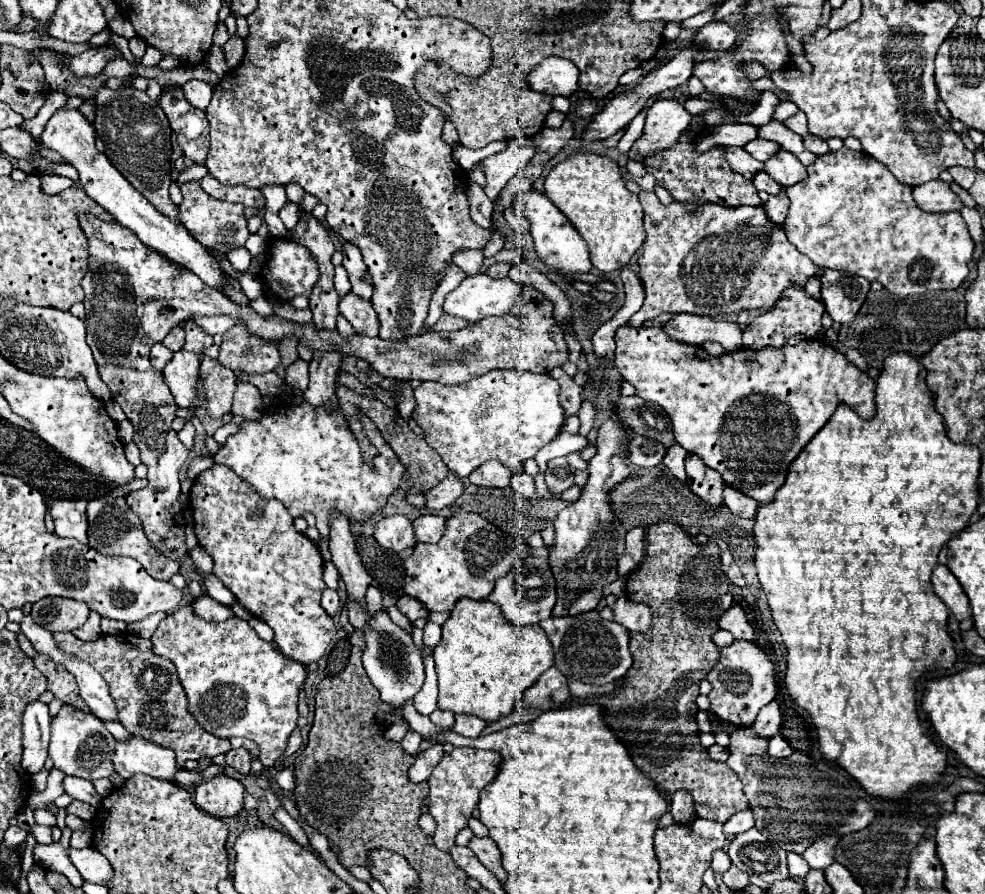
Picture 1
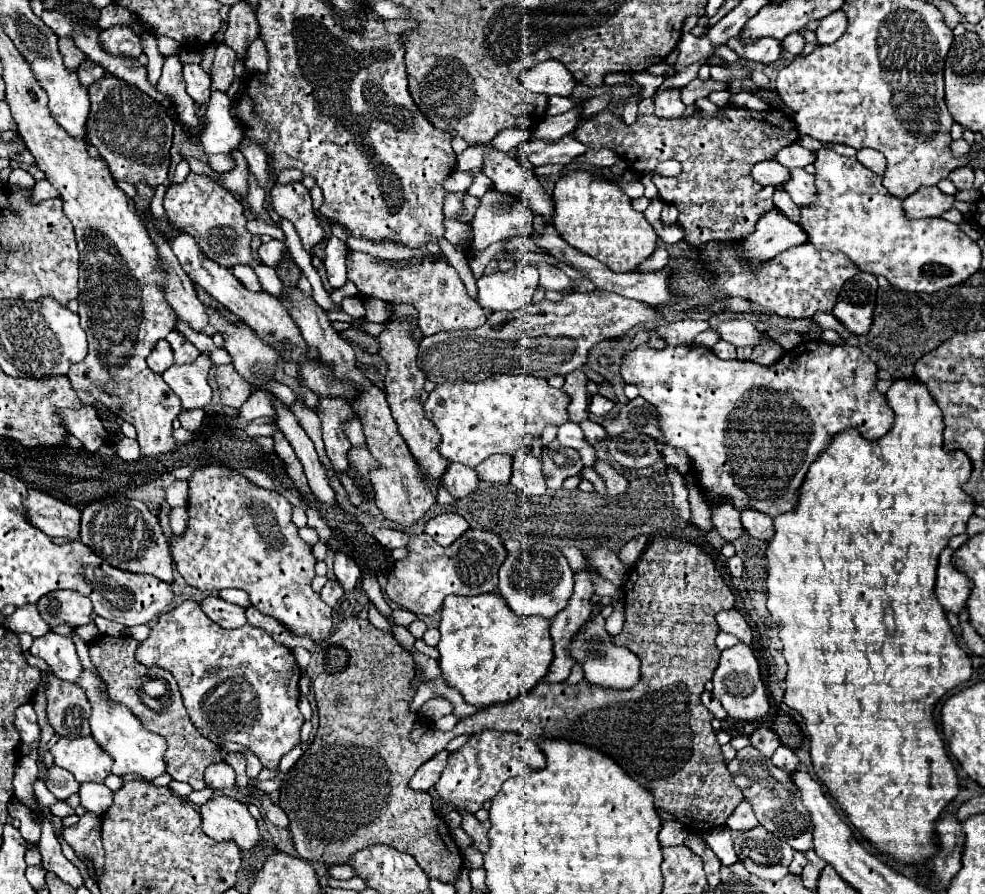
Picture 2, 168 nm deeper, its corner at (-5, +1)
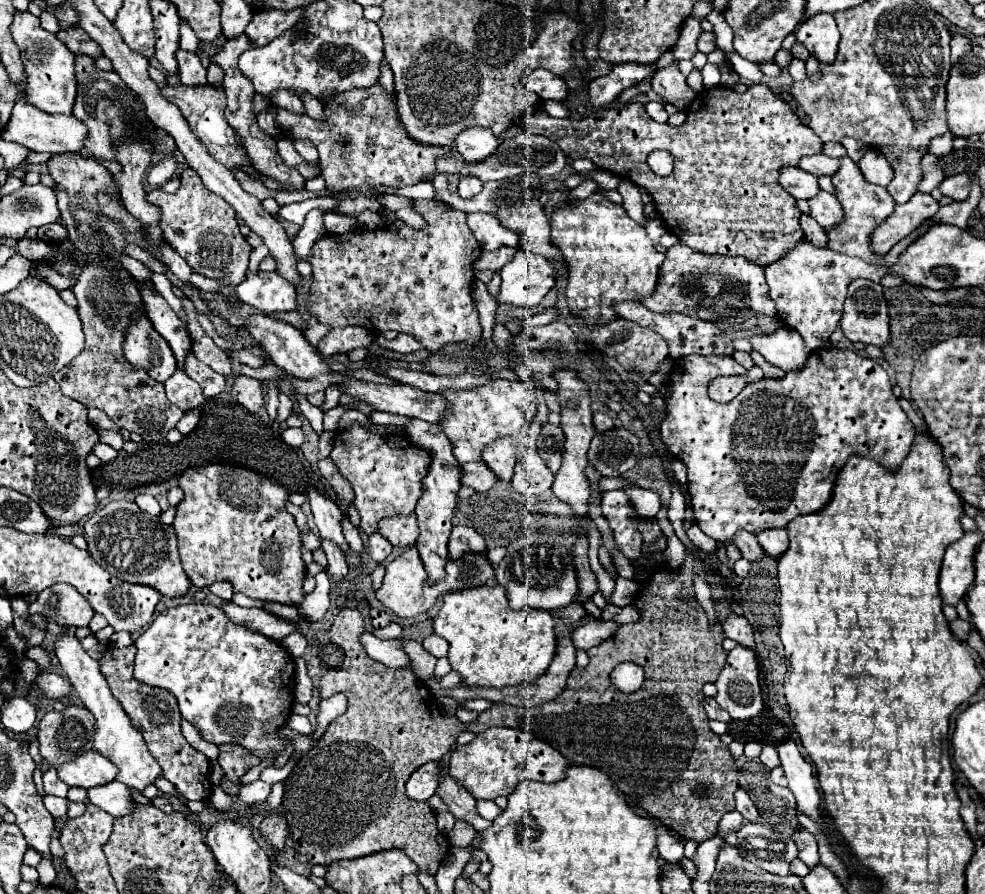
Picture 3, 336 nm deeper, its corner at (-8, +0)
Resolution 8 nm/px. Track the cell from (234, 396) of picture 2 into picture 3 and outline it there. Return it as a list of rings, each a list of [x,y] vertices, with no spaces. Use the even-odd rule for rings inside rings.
[[[244,374],[236,376],[234,386],[230,390],[230,396],[242,404],[246,410],[250,412],[258,412],[264,406],[264,398],[262,398],[262,382],[248,378]]]

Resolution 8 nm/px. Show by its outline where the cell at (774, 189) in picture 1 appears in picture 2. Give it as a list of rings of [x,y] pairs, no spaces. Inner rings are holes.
[[[777,187],[777,191],[775,191],[775,195],[773,195],[773,201],[775,201],[775,207],[783,213],[783,215],[787,215],[793,223],[799,223],[799,207],[789,199],[789,193],[783,189],[783,187]]]

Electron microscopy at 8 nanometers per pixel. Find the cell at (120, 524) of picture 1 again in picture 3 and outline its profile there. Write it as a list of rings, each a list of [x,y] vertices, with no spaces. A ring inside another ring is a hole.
[[[114,500],[100,506],[84,524],[84,538],[92,558],[110,574],[136,584],[148,584],[164,596],[182,596],[190,588],[190,580],[184,574],[178,558],[176,534],[172,526],[156,524],[148,512],[140,512],[136,502]]]

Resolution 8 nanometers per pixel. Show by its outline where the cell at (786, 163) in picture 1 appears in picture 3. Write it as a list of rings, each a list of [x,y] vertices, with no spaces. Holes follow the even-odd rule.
[[[820,190],[816,196],[808,198],[808,206],[810,206],[810,216],[822,228],[832,228],[832,224],[838,224],[842,220],[840,202],[836,200],[834,194],[826,190]]]

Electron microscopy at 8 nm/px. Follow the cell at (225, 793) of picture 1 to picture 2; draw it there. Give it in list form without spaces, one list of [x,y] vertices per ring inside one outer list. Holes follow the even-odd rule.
[[[215,797],[201,805],[199,813],[203,817],[203,831],[213,841],[233,841],[241,853],[253,851],[261,841],[257,821],[251,817],[245,803]]]

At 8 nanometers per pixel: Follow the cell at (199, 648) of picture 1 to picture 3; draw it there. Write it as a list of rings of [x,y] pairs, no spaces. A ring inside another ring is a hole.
[[[190,602],[164,610],[134,644],[138,648],[134,678],[170,690],[178,698],[182,718],[196,726],[204,740],[214,744],[238,744],[260,760],[278,758],[284,752],[290,738],[280,736],[280,730],[292,714],[296,670],[292,656],[280,642],[230,622],[216,606]]]

